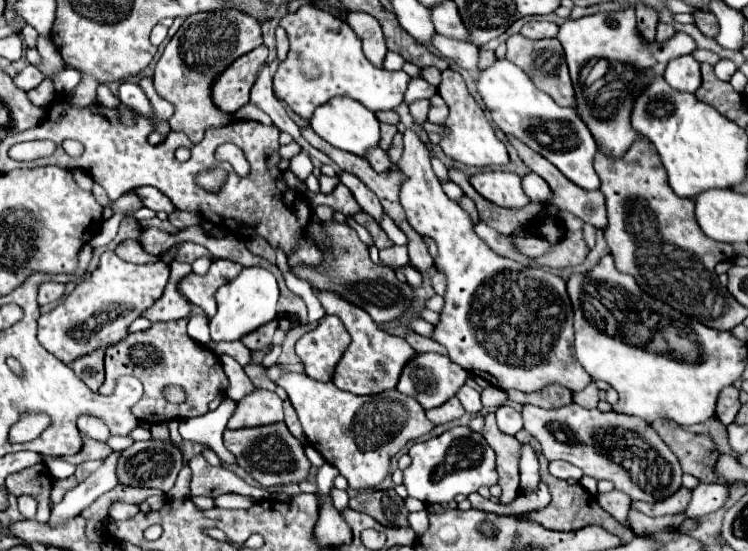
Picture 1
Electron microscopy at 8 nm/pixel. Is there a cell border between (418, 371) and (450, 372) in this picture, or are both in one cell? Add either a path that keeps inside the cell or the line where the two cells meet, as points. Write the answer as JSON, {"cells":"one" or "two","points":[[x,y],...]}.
{"cells":"one","points":[[434,378]]}

